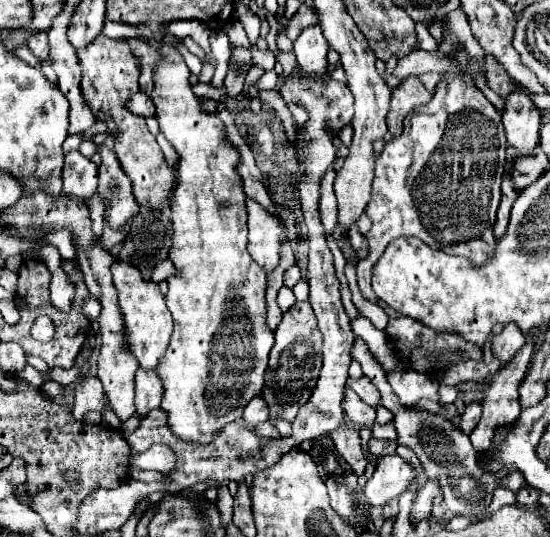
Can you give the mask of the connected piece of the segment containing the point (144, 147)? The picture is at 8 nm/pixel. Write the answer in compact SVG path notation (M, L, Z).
M104 34L96 36L86 48L78 50L76 56L82 68L80 90L82 90L84 102L90 106L96 120L106 122L108 134L116 136L114 152L116 152L116 158L120 158L122 170L132 180L136 202L154 212L162 212L166 206L170 206L172 194L176 190L176 170L174 166L168 166L168 162L164 160L164 154L154 134L150 134L150 130L146 128L144 116L132 114L130 110L126 110L126 102L130 100L130 96L140 92L138 60L130 52L130 46L126 40L112 40Z

